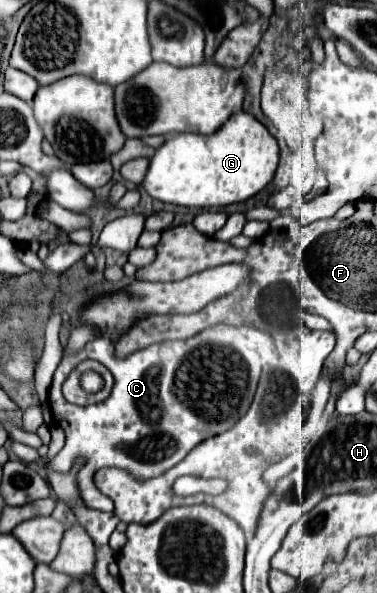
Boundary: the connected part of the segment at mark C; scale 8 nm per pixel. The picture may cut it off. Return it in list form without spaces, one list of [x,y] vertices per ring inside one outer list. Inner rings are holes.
[[[215,326],[193,338],[187,338],[181,342],[167,340],[161,344],[153,344],[153,346],[137,350],[125,358],[119,358],[115,354],[115,346],[107,338],[91,340],[79,352],[65,354],[53,374],[51,388],[49,388],[49,408],[53,414],[55,426],[59,426],[65,432],[65,446],[49,462],[49,470],[69,472],[73,466],[73,458],[85,456],[87,464],[77,472],[77,486],[79,486],[81,500],[85,502],[85,506],[89,506],[93,510],[113,512],[113,501],[107,496],[103,496],[95,488],[93,474],[99,468],[115,466],[115,468],[135,472],[139,478],[153,478],[153,476],[163,474],[177,462],[181,462],[189,454],[189,450],[193,450],[205,438],[217,436],[217,434],[233,428],[247,414],[247,410],[253,402],[255,390],[257,390],[257,382],[261,376],[261,358],[259,358],[257,346],[259,346],[261,336],[263,334],[253,326],[239,326],[239,328]],[[87,358],[99,360],[101,364],[105,364],[115,378],[115,386],[113,386],[111,396],[101,404],[75,406],[63,398],[63,380],[66,380],[71,370],[81,360],[87,360]]]

